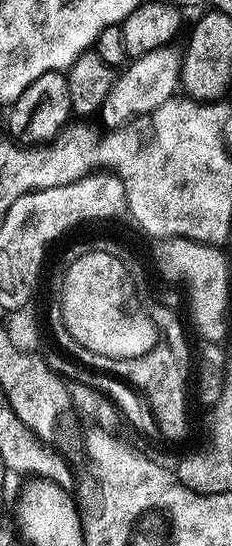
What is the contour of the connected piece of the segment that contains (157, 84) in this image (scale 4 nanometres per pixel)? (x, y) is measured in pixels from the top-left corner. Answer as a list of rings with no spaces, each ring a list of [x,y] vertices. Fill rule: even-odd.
[[[162,47],[142,54],[133,59],[115,77],[115,82],[107,92],[98,111],[98,118],[107,125],[107,129],[119,129],[138,117],[150,114],[170,98],[175,97],[180,86],[181,61],[179,53],[173,50]]]

